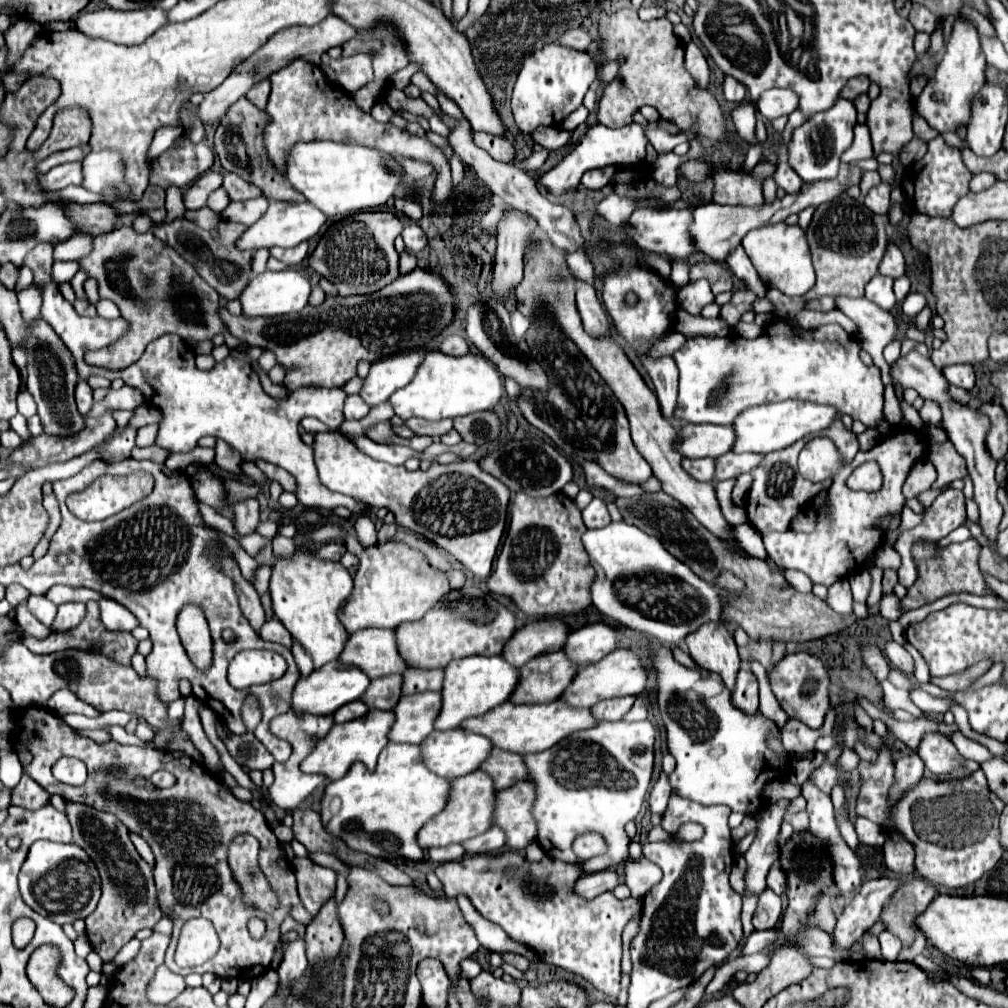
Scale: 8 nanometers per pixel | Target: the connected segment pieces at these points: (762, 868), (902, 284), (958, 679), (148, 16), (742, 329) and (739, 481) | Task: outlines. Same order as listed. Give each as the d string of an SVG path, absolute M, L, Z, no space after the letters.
M778 800L774 802L766 818L758 820L758 830L756 838L750 846L750 850L744 854L748 862L748 874L746 874L746 892L762 894L762 888L766 888L766 874L770 866L778 860L778 834L780 834L780 824L786 816L790 800Z
M902 276L900 280L894 280L894 294L896 294L896 300L902 302L910 292L910 278L908 276Z
M982 662L982 664L976 664L974 668L968 668L964 674L952 674L952 676L942 676L942 678L932 678L932 684L944 688L944 690L952 690L952 692L958 692L958 690L964 690L968 688L976 678L980 678L984 672L988 672L990 668L990 662Z
M102 8L94 12L82 12L74 20L78 32L88 38L102 38L116 44L140 44L162 24L166 24L166 12L160 8L144 10L114 10Z
M740 321L735 327L735 331L739 336L742 336L744 338L751 338L751 339L759 336L762 330L763 328L761 326L758 326L754 322L746 323L746 322Z
M740 474L736 478L736 484L734 484L734 490L732 490L732 500L734 504L742 504L748 490L750 490L750 484L752 484L752 476L750 474Z

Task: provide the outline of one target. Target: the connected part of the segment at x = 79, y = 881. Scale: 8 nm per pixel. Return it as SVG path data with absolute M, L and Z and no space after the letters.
M48 840L34 842L22 864L18 882L22 900L32 910L58 924L72 924L78 918L86 918L94 912L100 900L98 870L86 852L76 844L58 844Z

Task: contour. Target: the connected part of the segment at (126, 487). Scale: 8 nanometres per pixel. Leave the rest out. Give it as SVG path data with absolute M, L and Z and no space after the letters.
M134 472L134 476L124 476L124 478L102 476L90 488L70 494L66 498L66 504L82 520L104 520L104 518L110 518L112 514L118 514L130 508L134 502L148 496L152 492L152 486L154 486L154 478L148 472Z

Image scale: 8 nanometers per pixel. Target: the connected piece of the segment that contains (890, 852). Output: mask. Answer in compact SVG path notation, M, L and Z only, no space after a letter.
M890 832L884 842L884 862L894 874L914 874L914 848L902 840L902 836Z

